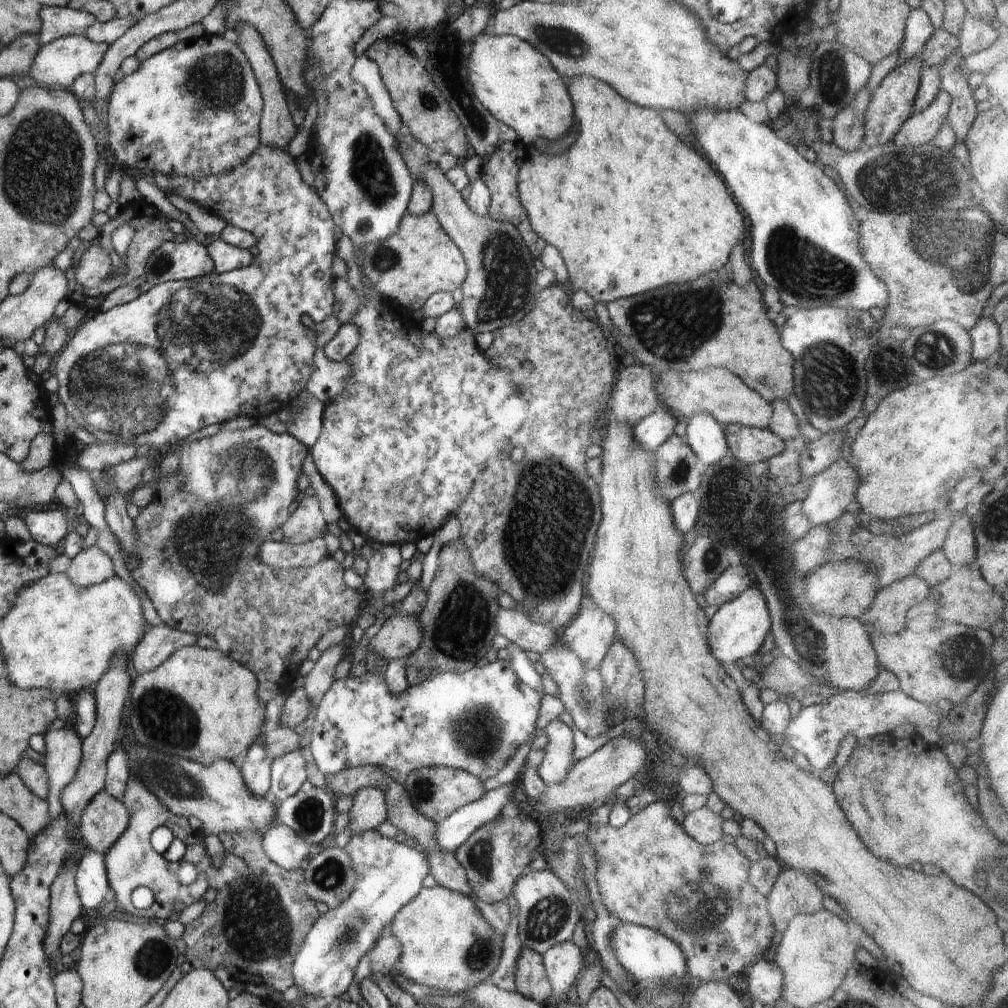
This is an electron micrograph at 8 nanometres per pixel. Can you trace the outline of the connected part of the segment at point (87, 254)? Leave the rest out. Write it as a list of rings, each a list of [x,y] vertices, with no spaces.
[[[92,245],[82,254],[76,268],[78,284],[92,289],[100,285],[113,272],[111,256],[102,246]]]

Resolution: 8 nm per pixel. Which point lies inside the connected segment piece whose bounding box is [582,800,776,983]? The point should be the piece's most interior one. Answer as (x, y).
(650, 872)

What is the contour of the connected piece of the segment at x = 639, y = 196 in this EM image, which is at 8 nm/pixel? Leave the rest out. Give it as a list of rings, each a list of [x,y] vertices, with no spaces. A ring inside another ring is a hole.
[[[574,78],[572,84],[568,86],[568,92],[570,92],[570,98],[572,98],[578,122],[580,122],[578,140],[566,154],[560,154],[558,158],[544,156],[544,154],[532,156],[530,162],[526,158],[520,166],[517,177],[519,199],[526,209],[530,226],[544,242],[556,246],[556,250],[560,252],[566,270],[568,270],[572,287],[587,292],[596,302],[607,304],[615,301],[616,298],[638,296],[638,294],[644,294],[644,292],[650,292],[650,290],[656,290],[656,288],[662,288],[668,284],[688,284],[688,282],[694,282],[696,278],[700,278],[702,274],[722,268],[728,262],[732,248],[738,242],[742,242],[744,238],[744,219],[736,208],[735,200],[732,200],[732,196],[728,194],[724,182],[716,176],[716,172],[708,166],[708,162],[702,156],[698,156],[692,148],[688,148],[676,134],[672,134],[654,110],[636,106],[636,104],[620,98],[620,94],[616,94],[608,84],[596,82],[594,78]]]

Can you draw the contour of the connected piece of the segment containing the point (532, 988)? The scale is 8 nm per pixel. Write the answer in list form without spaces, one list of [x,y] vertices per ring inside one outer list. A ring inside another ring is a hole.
[[[522,947],[516,962],[516,992],[543,1005],[550,999],[552,986],[544,968],[541,954]]]

